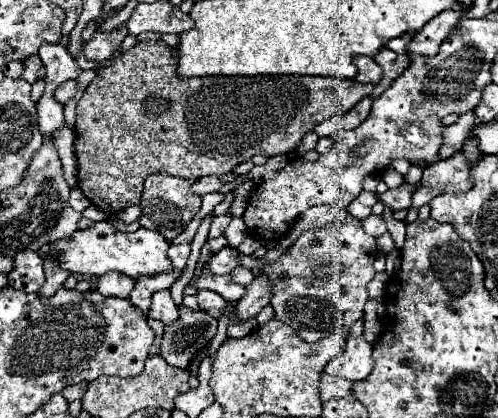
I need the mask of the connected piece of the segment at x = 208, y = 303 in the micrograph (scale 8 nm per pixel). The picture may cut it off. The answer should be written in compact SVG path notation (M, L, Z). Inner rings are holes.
M200 290L200 292L196 292L196 298L198 298L198 306L200 306L202 310L228 306L228 302L222 300L222 296L218 296L218 294L212 292L212 290Z

